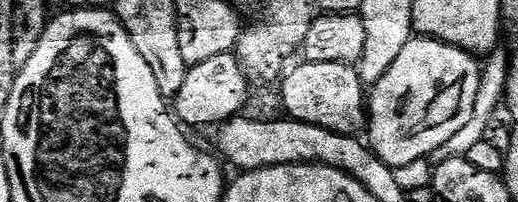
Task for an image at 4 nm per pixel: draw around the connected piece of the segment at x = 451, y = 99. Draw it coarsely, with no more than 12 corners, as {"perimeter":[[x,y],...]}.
{"perimeter":[[412,38],[370,89],[371,151],[434,157],[473,118],[480,61]]}

